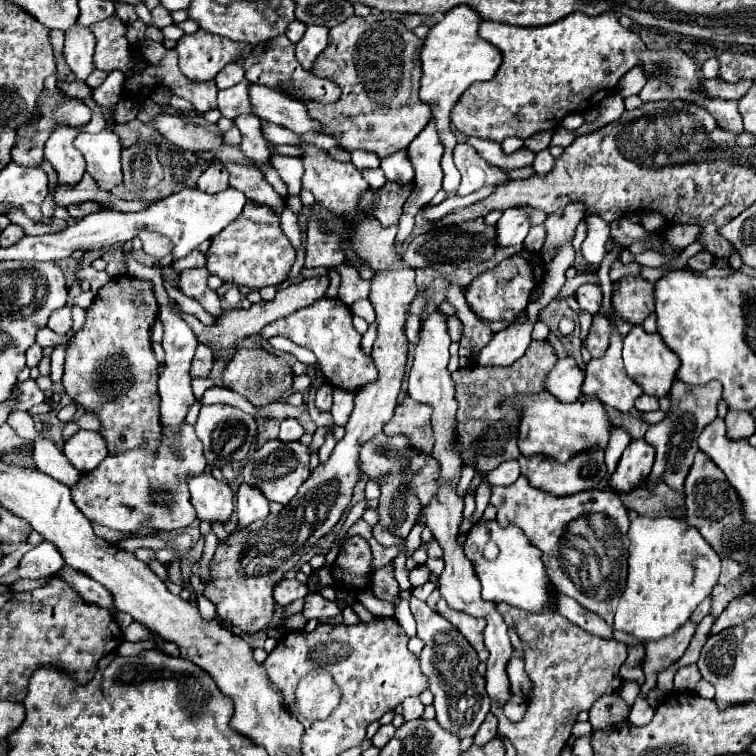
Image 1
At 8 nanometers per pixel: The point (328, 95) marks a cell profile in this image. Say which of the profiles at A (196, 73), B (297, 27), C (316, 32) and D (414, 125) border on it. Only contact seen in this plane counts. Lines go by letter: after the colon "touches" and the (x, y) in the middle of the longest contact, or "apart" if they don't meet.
A: touches (248, 56)
B: touches (289, 39)
C: touches (297, 60)
D: touches (328, 79)

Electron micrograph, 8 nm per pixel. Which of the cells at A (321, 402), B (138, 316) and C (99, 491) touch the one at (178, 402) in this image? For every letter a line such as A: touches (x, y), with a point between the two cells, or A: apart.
A: apart
B: touches (159, 398)
C: touches (171, 430)

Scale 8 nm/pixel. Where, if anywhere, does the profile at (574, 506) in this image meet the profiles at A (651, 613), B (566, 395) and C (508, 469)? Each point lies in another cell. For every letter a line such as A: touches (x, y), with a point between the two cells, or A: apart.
A: touches (626, 573)
B: apart
C: touches (505, 485)

